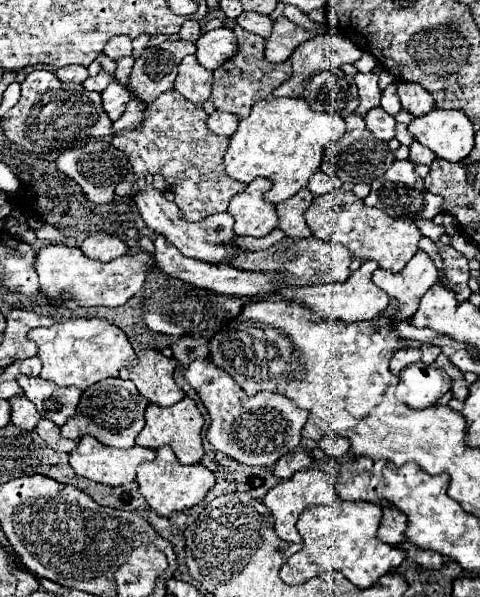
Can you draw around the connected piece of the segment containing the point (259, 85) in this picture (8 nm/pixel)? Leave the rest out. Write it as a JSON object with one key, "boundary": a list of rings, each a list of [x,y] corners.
{"boundary":[[[235,27],[235,35],[237,35],[239,49],[237,49],[235,57],[231,57],[225,63],[225,67],[219,67],[213,73],[215,79],[213,79],[211,101],[219,111],[227,111],[227,113],[239,115],[239,119],[245,119],[257,101],[271,97],[271,91],[291,77],[291,61],[273,65],[263,57],[263,49],[265,49],[263,37],[249,33],[241,27]]]}

